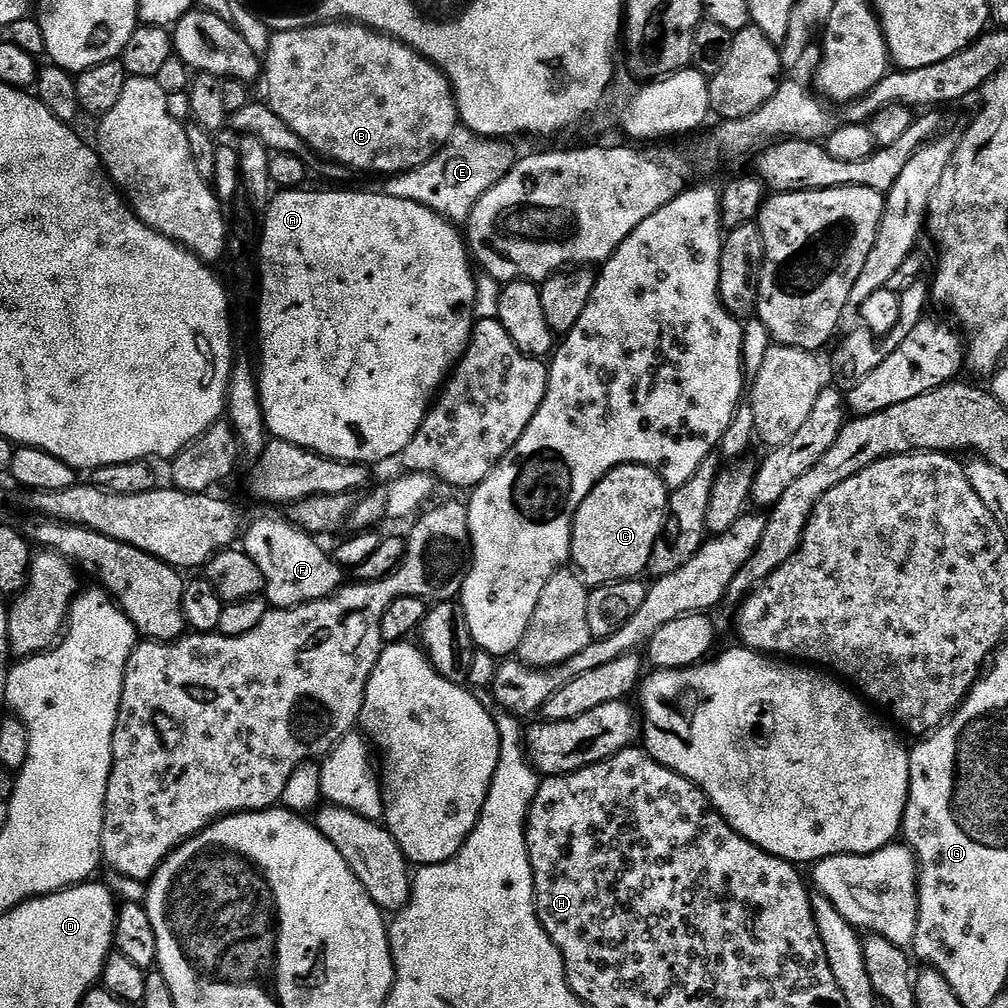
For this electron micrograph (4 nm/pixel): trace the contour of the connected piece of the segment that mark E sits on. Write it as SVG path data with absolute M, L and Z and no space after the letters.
M458 124L446 146L422 167L377 180L368 184L366 190L386 197L402 198L403 201L418 202L444 219L462 224L467 221L478 198L501 181L516 164L518 153L509 144L505 139L480 136Z

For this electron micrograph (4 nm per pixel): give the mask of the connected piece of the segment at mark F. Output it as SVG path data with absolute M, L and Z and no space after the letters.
M260 516L252 525L247 525L242 536L242 551L254 562L258 562L258 570L262 570L264 579L263 595L268 597L272 608L296 608L300 604L309 604L315 600L324 600L333 596L342 587L342 569L331 555L324 553L324 548L319 544L313 533L297 528L291 519L283 520L280 516Z

